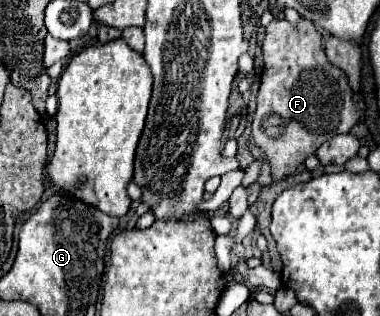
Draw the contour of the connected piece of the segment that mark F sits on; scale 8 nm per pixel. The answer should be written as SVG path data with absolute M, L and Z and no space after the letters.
M301 18L297 24L273 20L262 43L263 70L257 96L257 110L251 124L255 144L267 154L273 180L293 174L315 150L337 134L347 134L359 120L347 76L329 64L321 34L315 24Z

